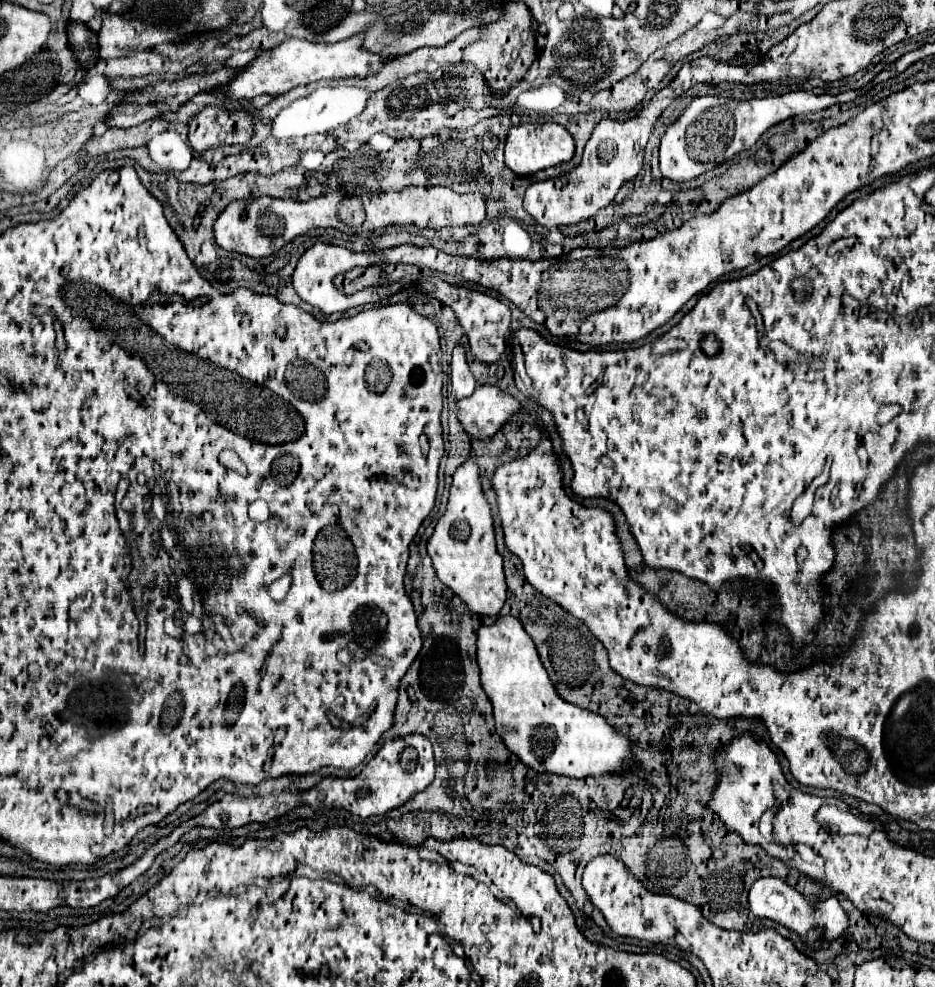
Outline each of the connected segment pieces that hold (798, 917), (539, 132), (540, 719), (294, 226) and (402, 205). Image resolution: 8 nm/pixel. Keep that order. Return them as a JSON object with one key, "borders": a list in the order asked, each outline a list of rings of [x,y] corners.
{"borders":[[[[760,877],[758,881],[754,881],[754,885],[750,887],[748,893],[748,902],[756,917],[780,923],[797,933],[801,938],[805,938],[812,929],[822,928],[824,939],[830,943],[845,933],[849,926],[848,915],[839,901],[836,901],[836,897],[830,897],[830,899],[814,905],[804,895],[800,895],[796,889],[792,889],[790,885],[786,885],[778,877]]],[[[544,123],[544,125],[516,125],[510,127],[506,139],[506,167],[510,167],[516,175],[526,177],[538,173],[548,167],[556,167],[560,163],[568,163],[574,157],[574,139],[572,135],[558,123]]],[[[506,615],[492,625],[482,625],[476,645],[480,683],[494,707],[496,733],[524,765],[536,773],[546,771],[568,777],[622,773],[628,769],[628,737],[614,731],[602,715],[580,709],[556,693],[520,619]]],[[[338,193],[320,195],[318,199],[306,203],[294,199],[270,199],[270,197],[252,199],[252,201],[234,201],[220,213],[220,217],[214,223],[216,243],[226,251],[238,251],[248,257],[266,257],[282,249],[298,235],[308,233],[310,229],[332,227],[338,231],[348,231],[348,227],[338,217],[338,205],[340,205]]],[[[434,187],[434,189],[404,189],[400,193],[366,193],[364,197],[358,197],[362,207],[364,207],[364,223],[362,227],[356,229],[356,233],[348,235],[358,235],[358,233],[372,233],[378,227],[390,227],[390,225],[416,225],[418,229],[444,229],[444,227],[466,227],[466,225],[480,225],[486,219],[486,209],[484,209],[484,197],[480,193],[468,193],[468,195],[458,195],[446,187]]]]}

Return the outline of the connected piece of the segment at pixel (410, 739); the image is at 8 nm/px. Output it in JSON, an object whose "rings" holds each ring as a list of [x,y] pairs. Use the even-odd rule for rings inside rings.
{"rings":[[[398,735],[382,745],[374,759],[356,777],[324,777],[316,789],[322,793],[326,807],[342,807],[362,819],[370,815],[384,815],[386,811],[402,805],[414,793],[424,791],[434,779],[432,743],[426,735]]]}

